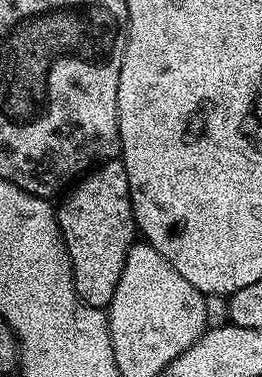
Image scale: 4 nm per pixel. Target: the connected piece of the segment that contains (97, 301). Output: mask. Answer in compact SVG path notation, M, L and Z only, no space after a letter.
M123 159L105 160L93 167L67 189L66 195L68 197L56 208L56 220L70 254L76 295L90 308L107 309L114 298L114 290L118 290L118 278L122 278L126 254L138 232L136 220L132 217L130 182L126 178Z

